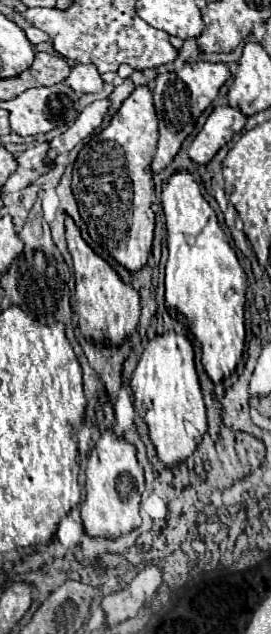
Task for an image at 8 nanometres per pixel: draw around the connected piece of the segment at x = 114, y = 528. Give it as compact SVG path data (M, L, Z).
M105 430L89 454L87 482L85 482L85 504L81 508L85 534L91 538L115 540L141 524L139 502L145 490L143 468L137 462L135 448L117 438L111 430Z

